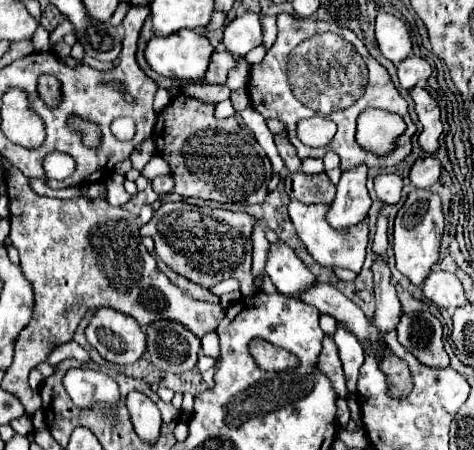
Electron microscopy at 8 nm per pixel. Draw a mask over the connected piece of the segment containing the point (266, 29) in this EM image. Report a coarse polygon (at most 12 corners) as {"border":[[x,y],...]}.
{"border":[[263,17],[263,43],[271,47],[277,37],[275,17]]}

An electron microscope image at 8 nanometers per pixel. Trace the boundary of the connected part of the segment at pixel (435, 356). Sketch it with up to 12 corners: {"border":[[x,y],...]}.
{"border":[[403,313],[399,343],[427,367],[449,367],[441,323]]}

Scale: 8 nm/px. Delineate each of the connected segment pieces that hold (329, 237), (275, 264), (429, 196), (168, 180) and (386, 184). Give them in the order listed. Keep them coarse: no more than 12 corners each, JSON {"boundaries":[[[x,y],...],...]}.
{"boundaries":[[[289,203],[309,255],[359,273],[369,217],[349,229],[325,219],[329,205]],[[271,243],[265,273],[283,295],[297,295],[315,275],[295,251]],[[413,189],[397,211],[397,269],[421,285],[437,263],[439,195]],[[155,177],[151,187],[165,195],[173,191],[173,177]],[[395,173],[375,177],[375,193],[387,205],[399,203],[403,181]]]}

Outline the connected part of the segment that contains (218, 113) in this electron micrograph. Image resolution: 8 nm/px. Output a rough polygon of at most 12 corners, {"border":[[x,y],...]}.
{"border":[[230,99],[215,107],[217,119],[228,118],[236,112]]}

